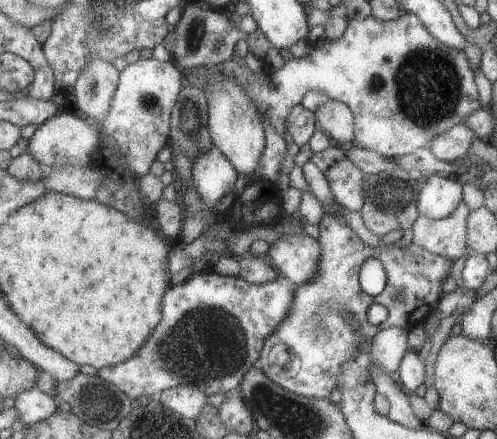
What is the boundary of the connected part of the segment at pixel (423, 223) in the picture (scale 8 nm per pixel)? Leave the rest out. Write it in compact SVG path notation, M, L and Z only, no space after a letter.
M462 202L457 210L442 219L420 215L412 228L412 243L455 262L468 248L467 221L470 212L471 209Z

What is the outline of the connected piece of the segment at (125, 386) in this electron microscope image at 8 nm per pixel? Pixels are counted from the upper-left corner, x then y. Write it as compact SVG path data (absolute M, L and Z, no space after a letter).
M211 269L192 274L184 284L171 284L166 290L162 298L162 319L140 351L126 363L98 370L98 376L114 384L131 400L140 401L155 398L160 392L179 385L194 384L208 396L238 390L244 374L260 358L268 336L291 314L296 290L297 287L281 273L275 280L260 285L249 284L241 277L217 274Z

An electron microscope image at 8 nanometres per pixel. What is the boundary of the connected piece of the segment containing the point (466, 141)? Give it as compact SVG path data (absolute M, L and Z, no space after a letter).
M461 123L439 135L431 143L430 150L440 161L458 161L471 151L472 143L477 137L472 125Z

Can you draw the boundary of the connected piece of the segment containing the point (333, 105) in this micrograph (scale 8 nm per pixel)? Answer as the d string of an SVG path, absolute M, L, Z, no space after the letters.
M329 99L314 114L317 128L328 135L335 145L346 147L354 143L354 116L346 104Z

